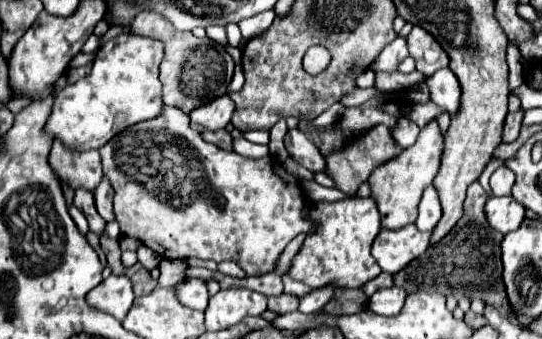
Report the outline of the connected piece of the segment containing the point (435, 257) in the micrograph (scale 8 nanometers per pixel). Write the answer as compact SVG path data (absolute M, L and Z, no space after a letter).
M473 183L467 189L465 199L465 215L457 221L457 225L447 233L439 243L431 245L421 257L413 259L407 267L397 271L393 275L393 281L397 287L405 289L407 293L415 291L427 291L427 293L441 293L441 295L455 295L455 297L467 297L467 299L481 299L485 305L493 305L503 317L507 317L511 323L519 321L515 319L515 311L509 303L505 283L503 283L503 263L501 263L501 239L497 231L493 231L487 225L485 219L485 203L487 193L479 183Z

